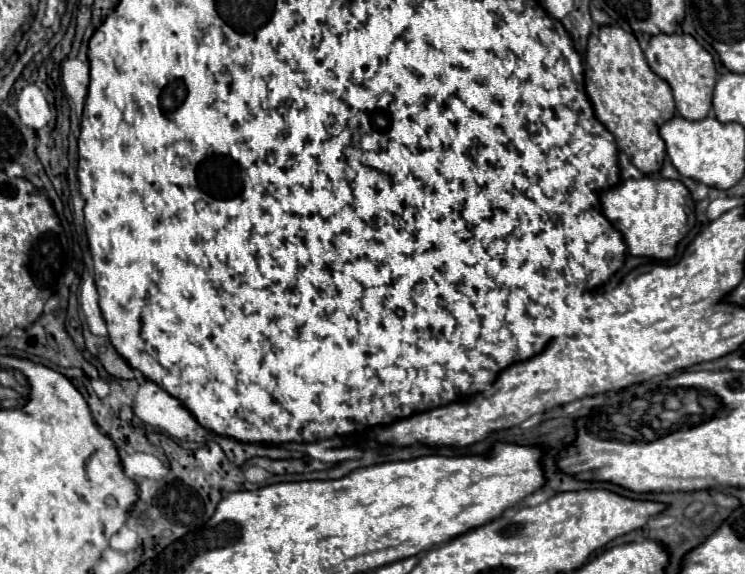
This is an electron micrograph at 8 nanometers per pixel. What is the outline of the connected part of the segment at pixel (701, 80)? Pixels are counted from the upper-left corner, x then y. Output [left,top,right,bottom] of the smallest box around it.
[645,33,717,121]

